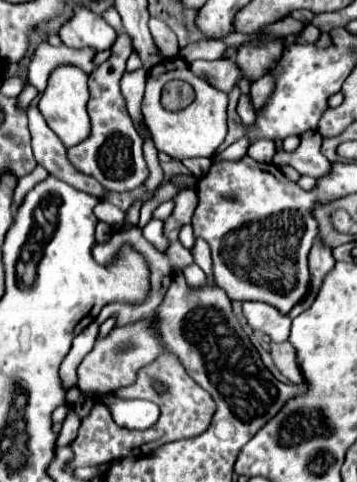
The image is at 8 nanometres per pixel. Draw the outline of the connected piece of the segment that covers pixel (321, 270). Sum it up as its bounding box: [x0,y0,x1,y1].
[288,241,336,319]

